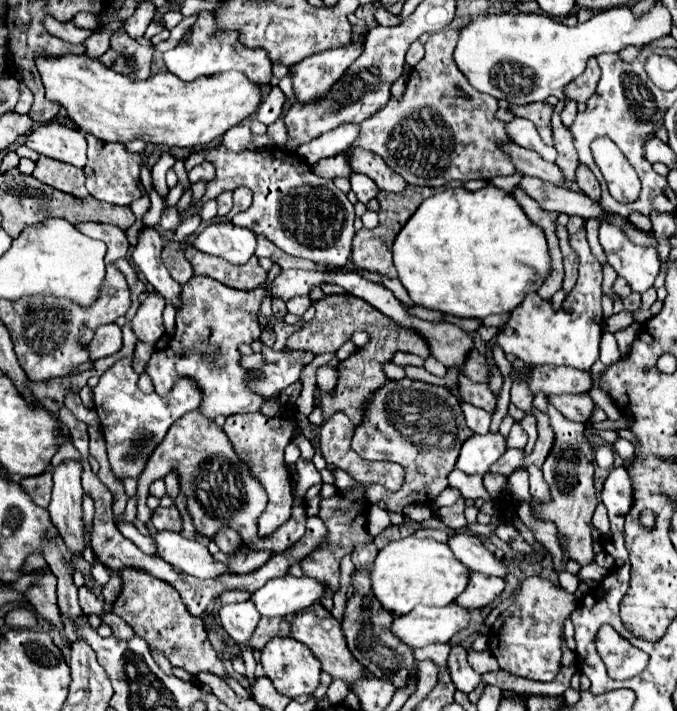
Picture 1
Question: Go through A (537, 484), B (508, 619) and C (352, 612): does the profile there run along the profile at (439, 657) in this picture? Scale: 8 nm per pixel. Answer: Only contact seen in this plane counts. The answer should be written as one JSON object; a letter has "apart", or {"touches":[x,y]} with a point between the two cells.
{"A":"apart","B":"apart","C":{"touches":[412,658]}}

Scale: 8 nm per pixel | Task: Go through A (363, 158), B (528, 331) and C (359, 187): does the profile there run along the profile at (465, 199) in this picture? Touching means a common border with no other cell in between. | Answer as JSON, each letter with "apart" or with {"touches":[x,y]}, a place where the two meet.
{"A":"apart","B":{"touches":[522,301]},"C":"apart"}

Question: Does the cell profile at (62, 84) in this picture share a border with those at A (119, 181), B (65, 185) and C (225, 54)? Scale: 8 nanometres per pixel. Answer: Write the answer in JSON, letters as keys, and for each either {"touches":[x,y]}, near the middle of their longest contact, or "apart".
{"A":{"touches":[103,139]},"B":"apart","C":{"touches":[215,74]}}

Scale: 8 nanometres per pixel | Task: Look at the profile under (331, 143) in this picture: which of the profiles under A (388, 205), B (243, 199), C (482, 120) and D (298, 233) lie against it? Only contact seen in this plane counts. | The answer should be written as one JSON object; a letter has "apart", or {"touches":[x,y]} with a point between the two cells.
{"A":"apart","B":"apart","C":{"touches":[358,135]},"D":{"touches":[302,158]}}

